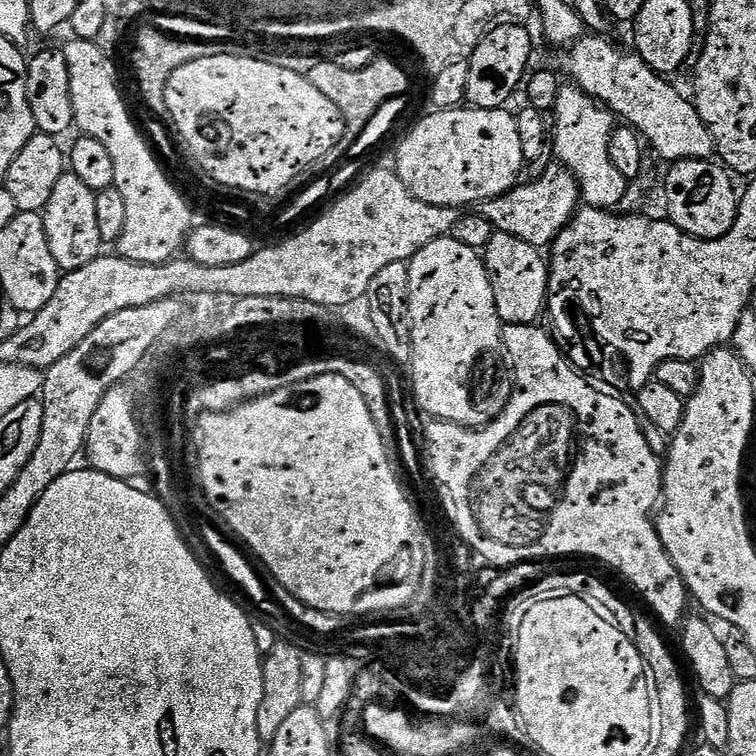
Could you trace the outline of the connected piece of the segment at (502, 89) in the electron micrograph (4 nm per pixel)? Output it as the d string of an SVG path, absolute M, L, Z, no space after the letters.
M522 26L489 29L468 59L470 79L467 82L467 103L473 108L482 109L505 107L518 86L523 85L531 56L532 36L528 29Z

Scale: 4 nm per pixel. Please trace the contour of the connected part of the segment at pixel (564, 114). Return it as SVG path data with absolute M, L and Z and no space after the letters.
M564 86L554 109L556 116L556 156L559 163L574 173L581 185L582 196L589 205L605 210L615 209L626 194L629 177L616 168L612 160L612 134L618 120L599 100L577 86Z

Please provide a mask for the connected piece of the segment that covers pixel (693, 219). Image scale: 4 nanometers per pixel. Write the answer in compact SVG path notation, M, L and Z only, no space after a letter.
M716 158L706 160L681 160L673 178L673 188L670 188L670 205L672 204L672 213L670 219L672 223L677 224L683 232L690 232L694 236L705 240L717 240L719 236L725 236L729 230L736 224L736 216L740 212L742 203L742 183L741 177L733 168Z

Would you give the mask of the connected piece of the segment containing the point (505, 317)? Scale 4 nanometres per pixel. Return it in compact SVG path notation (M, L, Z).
M493 231L490 242L482 250L488 277L496 295L496 309L504 324L536 324L539 316L545 315L548 302L550 264L545 253L514 234Z

